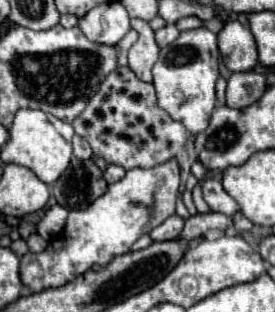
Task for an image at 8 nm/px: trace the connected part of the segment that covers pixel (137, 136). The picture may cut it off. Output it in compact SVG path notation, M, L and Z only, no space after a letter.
M118 66L104 78L86 110L72 122L72 128L90 144L94 158L104 158L108 164L118 164L124 170L162 164L178 156L188 140L184 124L172 120L156 104L154 84L142 82L128 66Z

